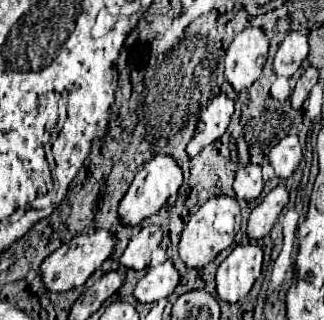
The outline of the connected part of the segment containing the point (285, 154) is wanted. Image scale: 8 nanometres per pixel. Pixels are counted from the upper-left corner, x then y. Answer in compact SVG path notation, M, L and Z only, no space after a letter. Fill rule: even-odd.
M287 134L279 144L269 152L269 162L279 178L289 178L303 158L297 134Z

